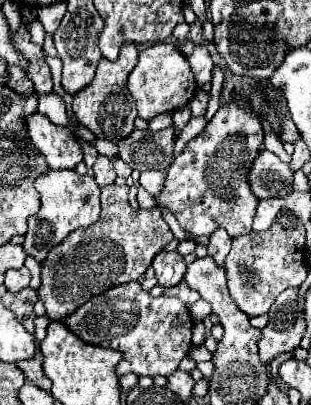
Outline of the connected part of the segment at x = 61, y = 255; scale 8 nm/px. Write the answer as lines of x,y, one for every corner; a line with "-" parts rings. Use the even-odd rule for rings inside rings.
106,185
102,187
102,215
96,225
90,225
88,229
76,229
72,231
60,245
52,247
48,257
42,263
42,285
38,289
38,297
42,299
46,307
46,315
50,321
58,321
68,317
68,313
76,311
80,305
90,301
92,297
122,285
126,281
138,281
144,271
150,267
152,259
156,253
164,249
168,241
174,239
170,227
162,219
162,213
158,207
152,209
138,209
134,211
130,201
128,201
128,185
118,187
118,185

